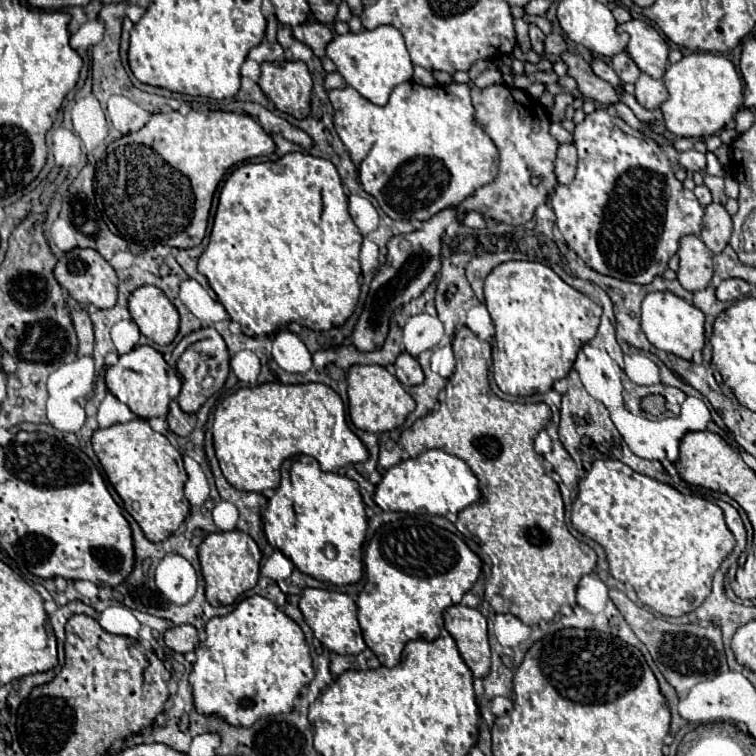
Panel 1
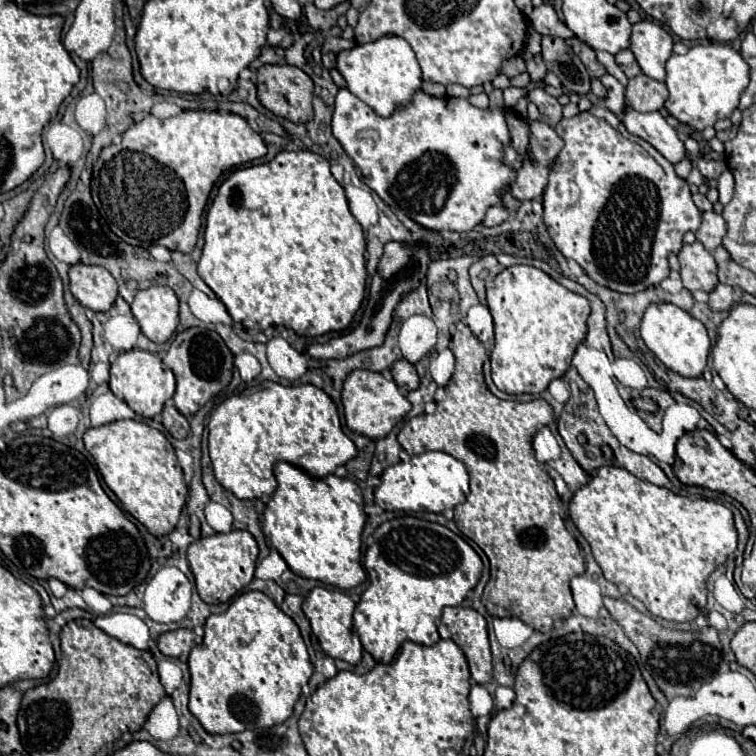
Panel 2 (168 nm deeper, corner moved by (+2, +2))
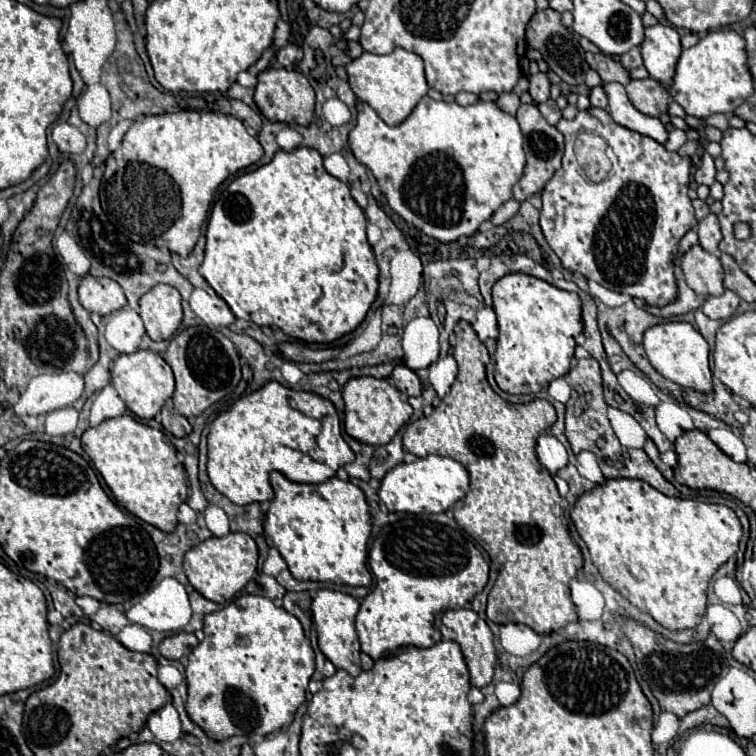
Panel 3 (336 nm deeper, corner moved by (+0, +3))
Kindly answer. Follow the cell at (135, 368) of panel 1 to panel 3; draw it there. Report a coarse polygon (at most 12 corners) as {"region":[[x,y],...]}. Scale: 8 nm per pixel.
{"region":[[151,350],[121,354],[111,384],[141,420],[173,396],[169,364]]}

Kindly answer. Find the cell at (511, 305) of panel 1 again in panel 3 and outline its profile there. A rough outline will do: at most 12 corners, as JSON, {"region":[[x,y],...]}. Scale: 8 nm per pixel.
{"region":[[545,280],[493,286],[495,382],[537,394],[569,372],[581,300]]}

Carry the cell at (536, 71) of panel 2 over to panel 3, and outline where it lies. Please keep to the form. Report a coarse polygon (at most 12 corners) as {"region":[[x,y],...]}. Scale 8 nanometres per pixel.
{"region":[[547,74],[529,76],[529,94],[535,106],[549,100]]}

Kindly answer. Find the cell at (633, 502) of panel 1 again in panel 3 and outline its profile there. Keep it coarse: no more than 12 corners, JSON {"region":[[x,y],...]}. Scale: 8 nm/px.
{"region":[[607,480],[571,520],[603,580],[667,630],[735,556],[727,506]]}

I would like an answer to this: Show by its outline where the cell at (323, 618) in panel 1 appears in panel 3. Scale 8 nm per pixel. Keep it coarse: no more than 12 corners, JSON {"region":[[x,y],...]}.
{"region":[[319,590],[311,612],[335,668],[361,672],[359,600]]}

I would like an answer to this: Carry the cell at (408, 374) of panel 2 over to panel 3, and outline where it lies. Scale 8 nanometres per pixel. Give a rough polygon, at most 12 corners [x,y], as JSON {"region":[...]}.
{"region":[[399,364],[391,374],[405,396],[419,396],[421,382],[413,370]]}

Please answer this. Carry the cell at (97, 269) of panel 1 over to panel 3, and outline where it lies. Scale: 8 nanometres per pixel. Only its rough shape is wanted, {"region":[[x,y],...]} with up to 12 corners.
{"region":[[81,278],[79,302],[107,316],[127,304],[111,278]]}

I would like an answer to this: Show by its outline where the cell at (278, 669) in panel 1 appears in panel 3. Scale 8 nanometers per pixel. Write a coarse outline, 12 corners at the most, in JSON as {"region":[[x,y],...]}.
{"region":[[243,594],[203,618],[187,714],[265,736],[305,702],[301,622]]}

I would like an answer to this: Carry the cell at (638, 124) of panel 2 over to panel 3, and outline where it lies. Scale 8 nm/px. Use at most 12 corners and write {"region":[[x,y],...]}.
{"region":[[601,82],[611,118],[661,144],[665,126],[641,114],[621,84]]}

